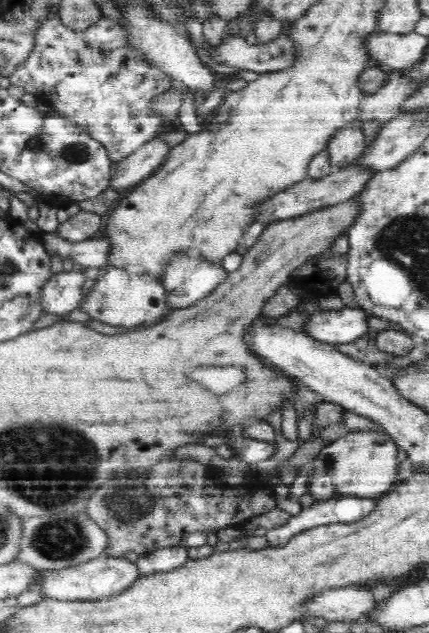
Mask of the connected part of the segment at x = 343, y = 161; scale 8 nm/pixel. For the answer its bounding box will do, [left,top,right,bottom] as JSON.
[327,125,366,168]

